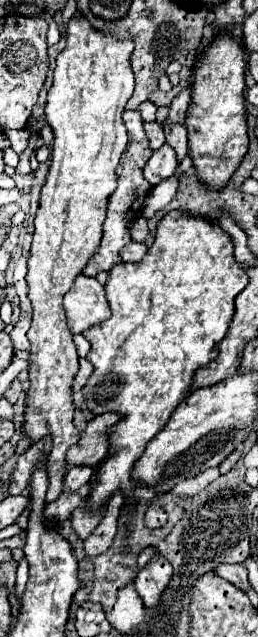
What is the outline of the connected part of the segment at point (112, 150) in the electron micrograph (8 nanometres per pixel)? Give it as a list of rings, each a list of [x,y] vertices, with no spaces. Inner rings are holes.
[[[85,17],[71,19],[69,21],[69,35],[67,35],[67,47],[59,53],[55,73],[53,73],[53,85],[47,95],[47,123],[53,129],[55,141],[53,141],[53,153],[51,153],[51,167],[47,173],[47,181],[41,189],[41,205],[35,217],[35,233],[33,233],[33,245],[31,245],[31,257],[29,257],[29,273],[27,273],[27,285],[29,285],[29,299],[33,305],[33,323],[27,333],[31,341],[31,359],[29,359],[29,391],[27,391],[27,409],[25,409],[25,435],[29,439],[29,445],[35,445],[43,437],[51,437],[53,447],[47,455],[47,475],[49,475],[49,491],[47,491],[47,503],[55,501],[63,493],[63,477],[67,473],[65,467],[65,453],[71,445],[75,445],[81,439],[81,431],[75,427],[75,403],[71,395],[73,377],[79,369],[79,357],[73,343],[73,333],[67,329],[67,319],[63,311],[63,297],[73,287],[75,277],[83,271],[89,257],[93,257],[99,239],[101,239],[101,225],[105,221],[105,209],[109,201],[109,193],[117,187],[117,175],[115,167],[119,163],[121,153],[125,151],[125,145],[129,141],[127,129],[123,125],[123,111],[125,103],[133,95],[133,71],[131,71],[131,57],[133,41],[119,41],[113,35],[105,35],[101,31],[95,31]]]

